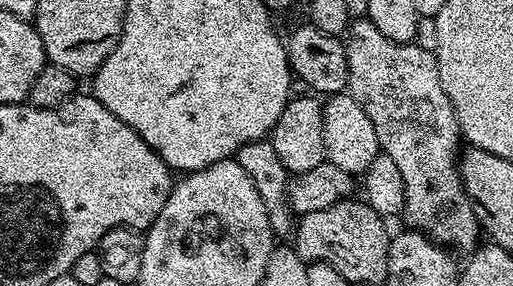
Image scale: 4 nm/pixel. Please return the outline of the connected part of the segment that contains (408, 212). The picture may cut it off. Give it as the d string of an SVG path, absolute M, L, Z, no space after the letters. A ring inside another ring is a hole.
M356 19L346 30L346 59L347 92L352 94L362 111L370 115L370 123L374 123L374 135L378 135L380 152L394 159L398 172L402 174L402 183L406 185L403 224L409 229L425 233L437 245L465 251L477 248L482 241L482 230L460 178L458 158L462 152L462 138L456 109L450 103L446 91L442 91L436 54L423 50L415 43L394 43L386 39L386 35L382 35L382 31L378 31L372 21Z

